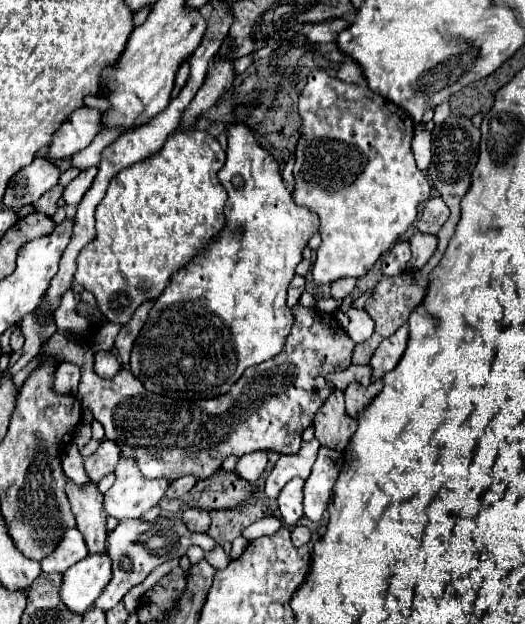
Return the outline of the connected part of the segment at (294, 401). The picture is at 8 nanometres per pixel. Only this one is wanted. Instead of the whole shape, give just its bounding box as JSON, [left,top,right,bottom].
[77,303,355,481]

